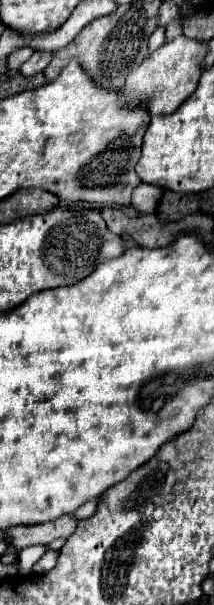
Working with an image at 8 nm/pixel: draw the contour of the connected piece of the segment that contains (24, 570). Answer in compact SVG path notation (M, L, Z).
M27 547L19 553L19 561L21 561L21 575L29 575L31 567L39 561L39 557L43 555L41 547Z

